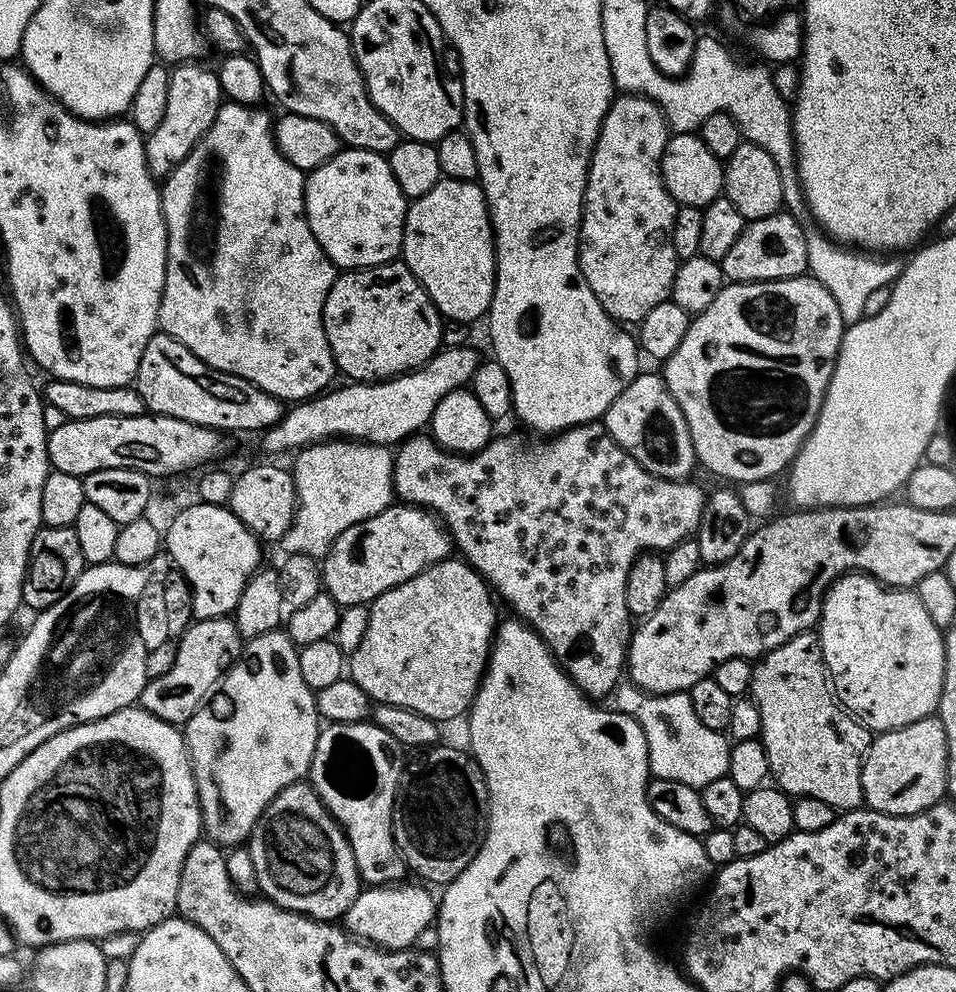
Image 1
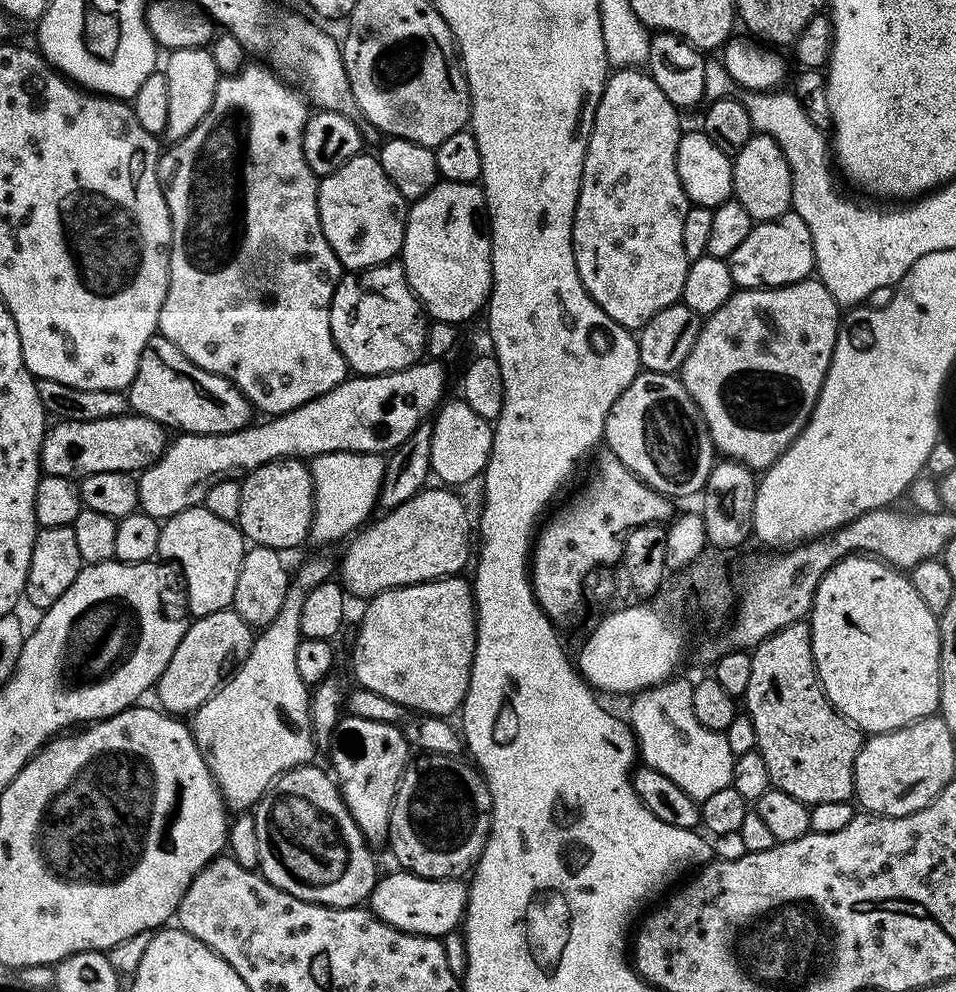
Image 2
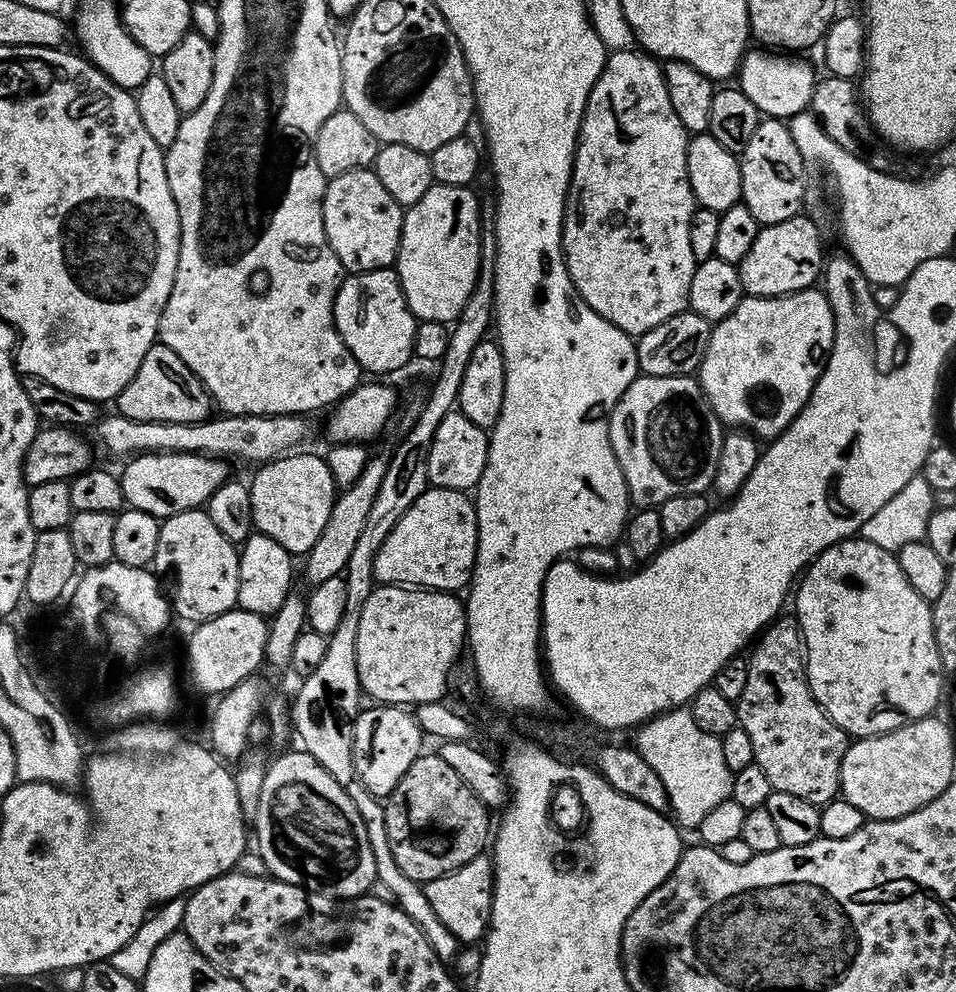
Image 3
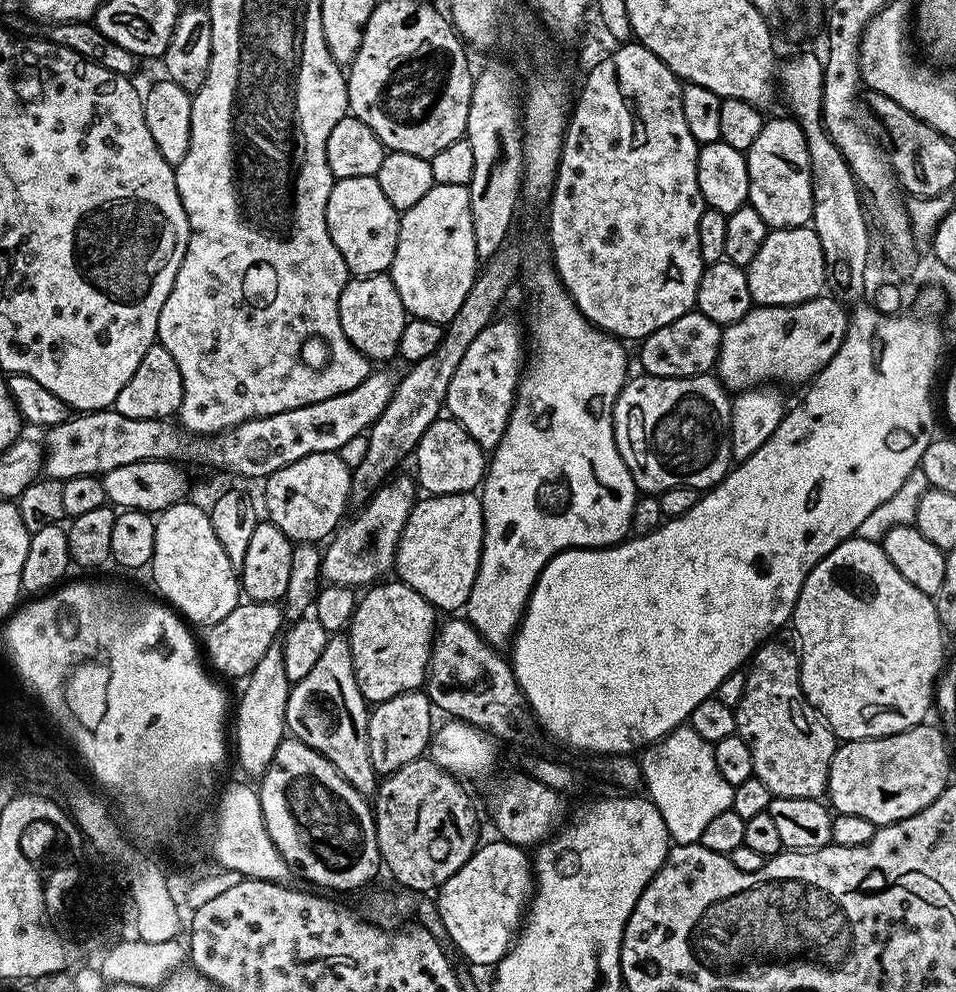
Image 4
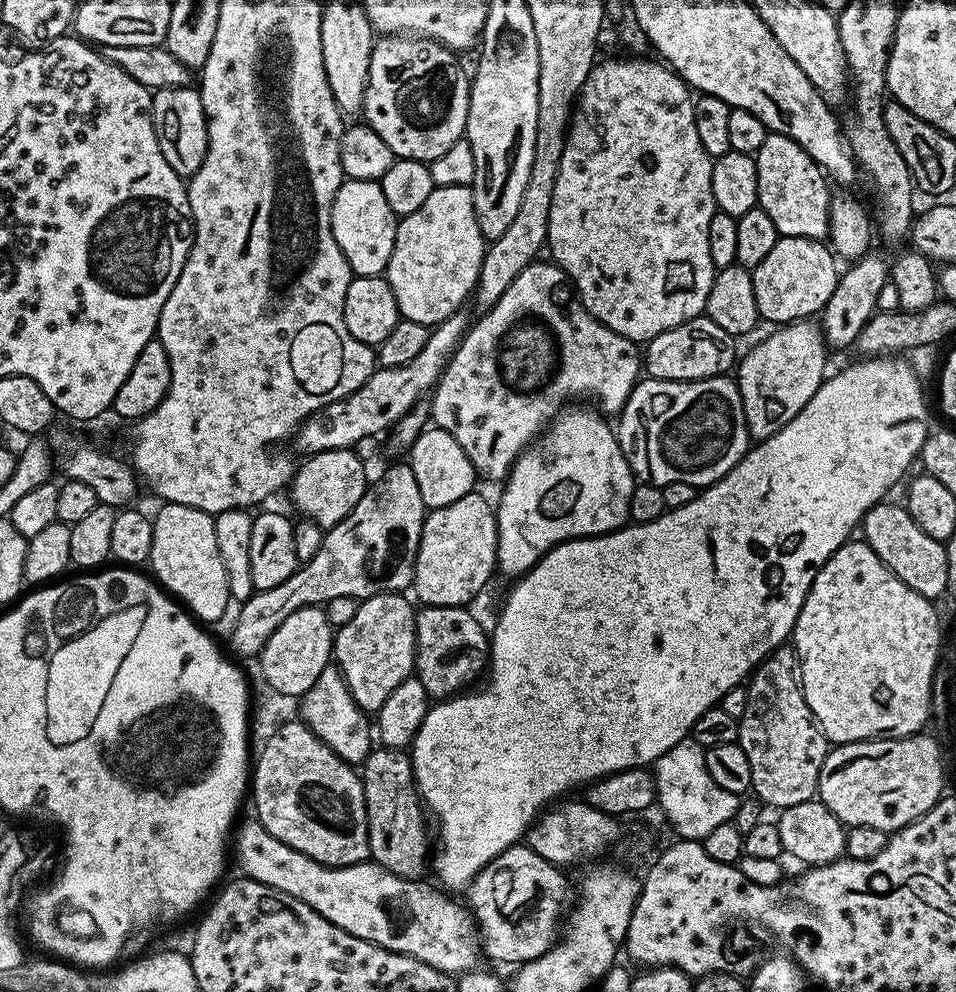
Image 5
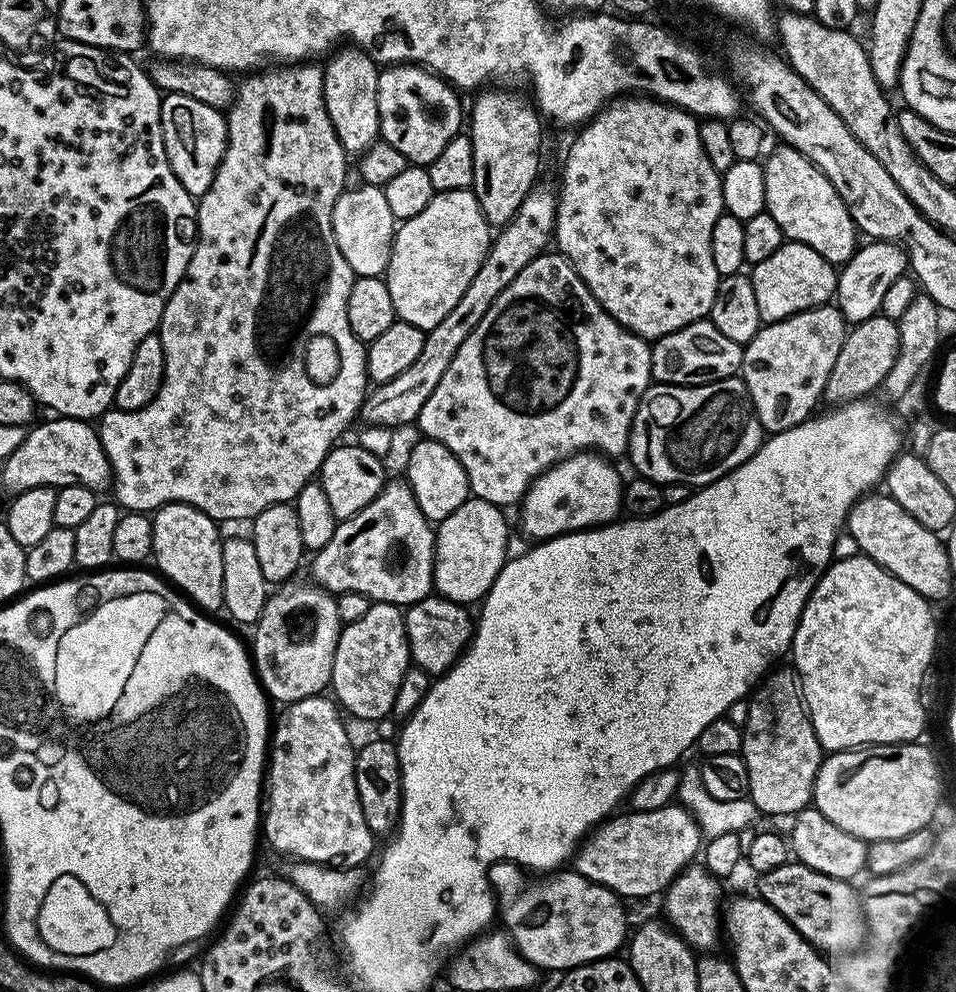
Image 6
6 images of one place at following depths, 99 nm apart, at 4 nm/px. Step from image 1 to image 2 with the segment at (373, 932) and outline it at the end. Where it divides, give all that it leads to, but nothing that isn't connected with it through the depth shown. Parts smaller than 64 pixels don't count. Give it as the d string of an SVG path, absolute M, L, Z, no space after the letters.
M395 871L389 876L381 875L377 879L370 897L370 910L379 920L415 936L435 936L437 938L444 938L447 932L452 932L455 928L457 931L461 927L464 908L468 905L468 884L463 879L427 880L414 875L413 872Z

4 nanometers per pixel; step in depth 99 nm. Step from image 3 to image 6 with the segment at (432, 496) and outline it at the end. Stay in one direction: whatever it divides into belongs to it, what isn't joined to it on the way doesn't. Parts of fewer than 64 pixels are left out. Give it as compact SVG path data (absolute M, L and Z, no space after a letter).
M469 498L445 520L435 525L434 564L432 586L437 596L465 606L483 601L484 595L494 586L494 578L509 559L508 524L504 521L501 505Z

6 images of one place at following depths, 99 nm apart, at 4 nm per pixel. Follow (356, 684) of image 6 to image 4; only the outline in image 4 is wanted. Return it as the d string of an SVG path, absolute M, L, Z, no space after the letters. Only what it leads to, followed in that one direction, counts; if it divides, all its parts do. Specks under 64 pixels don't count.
M380 582L359 597L352 622L346 629L354 658L358 690L375 706L403 692L415 692L425 683L432 640L438 627L437 609L418 590L399 582Z

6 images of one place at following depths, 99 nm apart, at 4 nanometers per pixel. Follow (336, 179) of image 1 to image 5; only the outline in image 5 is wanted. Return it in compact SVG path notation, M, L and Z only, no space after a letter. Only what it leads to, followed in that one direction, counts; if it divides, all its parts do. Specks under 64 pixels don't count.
M345 179L332 203L332 233L346 262L356 276L384 276L394 254L398 218L382 194L382 186L374 180Z

